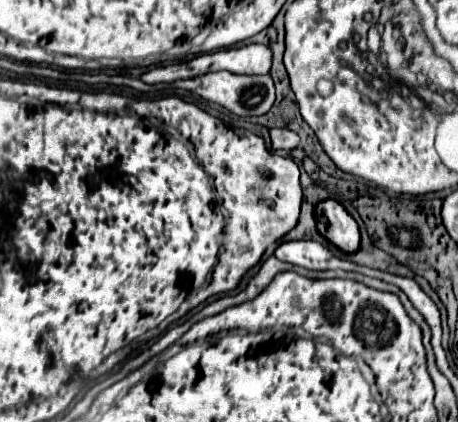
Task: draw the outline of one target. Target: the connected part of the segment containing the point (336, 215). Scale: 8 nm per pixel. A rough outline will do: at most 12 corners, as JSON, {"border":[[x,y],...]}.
{"border":[[336,200],[316,206],[320,234],[346,254],[360,248],[354,218]]}

